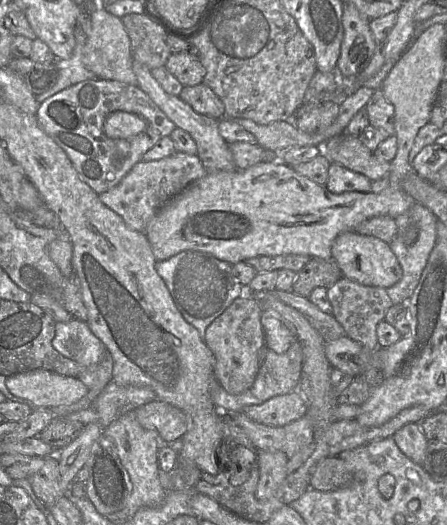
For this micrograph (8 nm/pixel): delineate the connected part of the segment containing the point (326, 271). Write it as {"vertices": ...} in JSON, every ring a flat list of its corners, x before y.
{"vertices":[[311,258,310,261,297,272,291,292,302,297,308,297,317,287,330,288,343,277,343,273,332,258]]}

